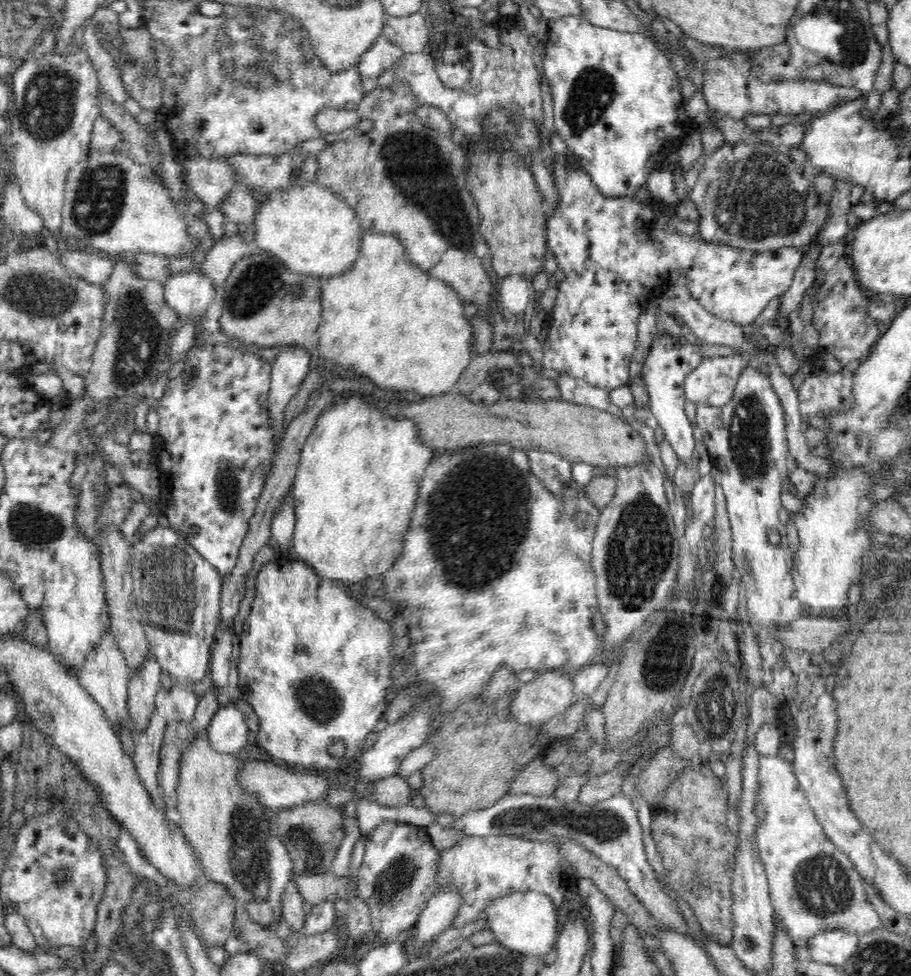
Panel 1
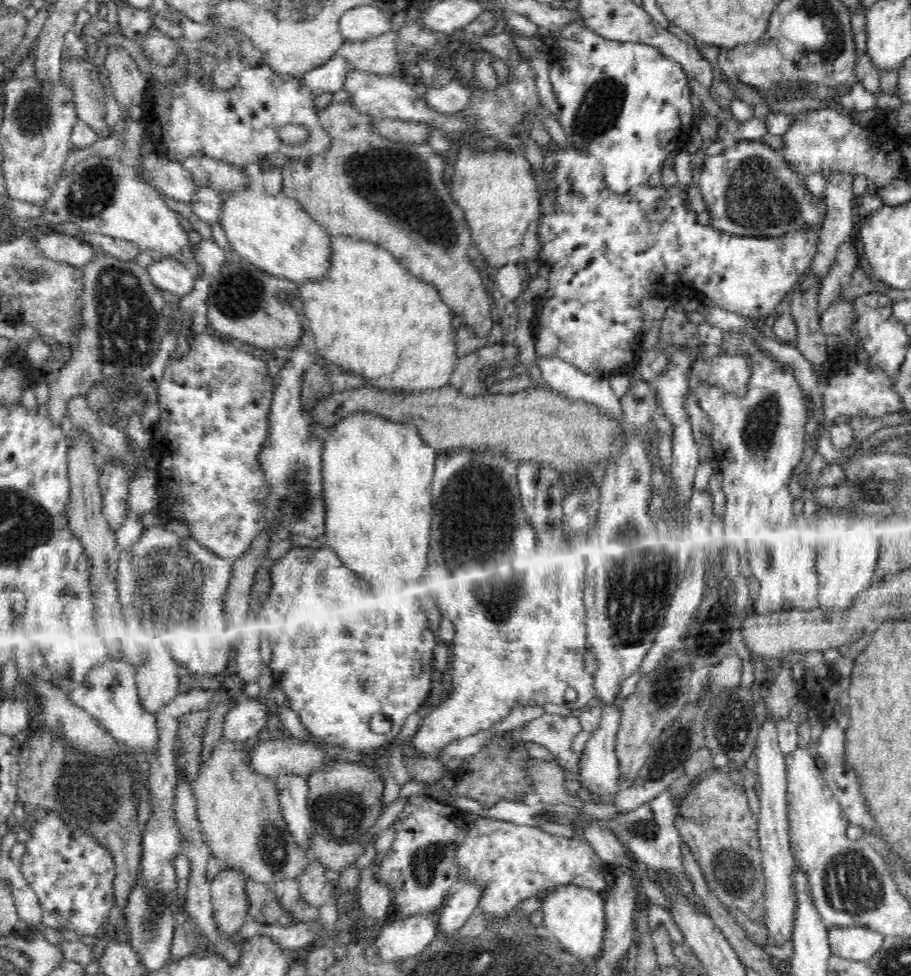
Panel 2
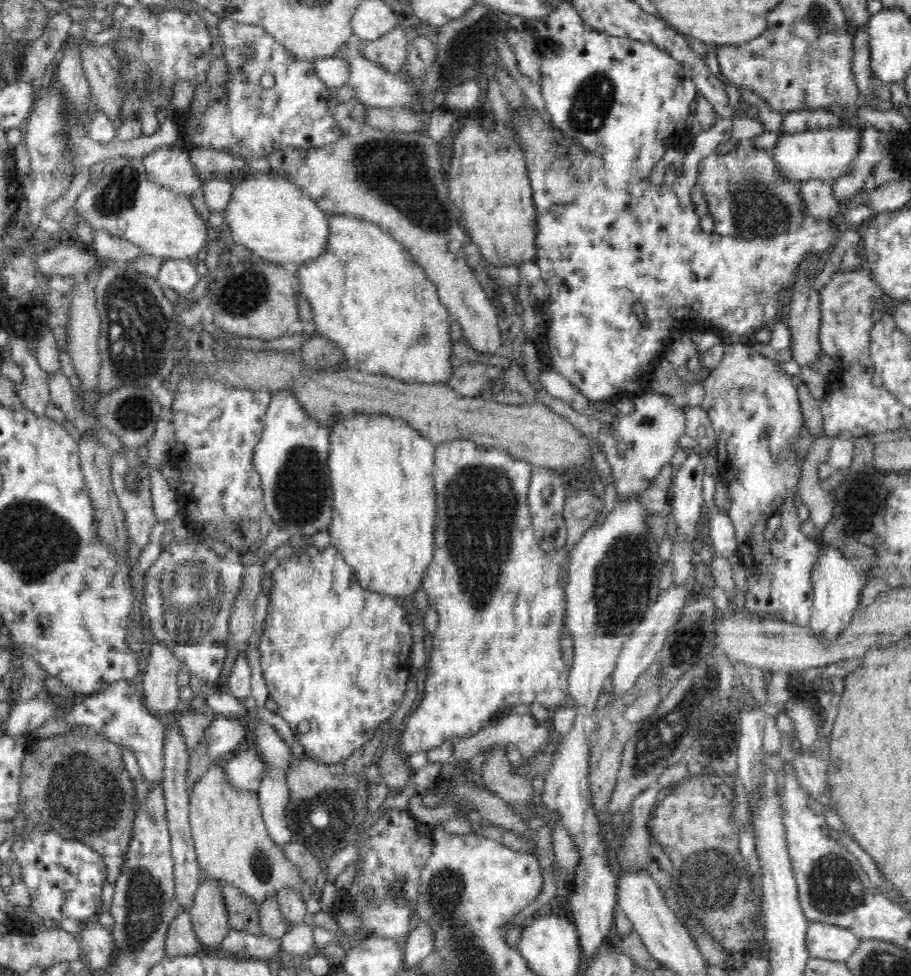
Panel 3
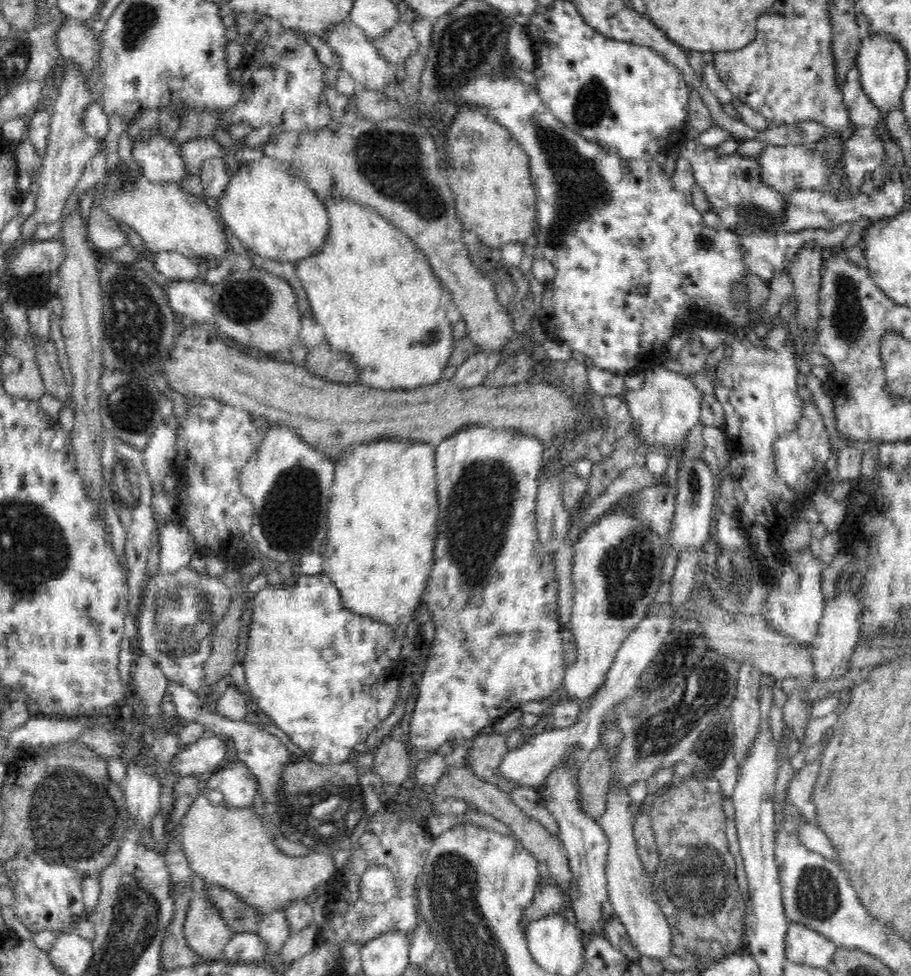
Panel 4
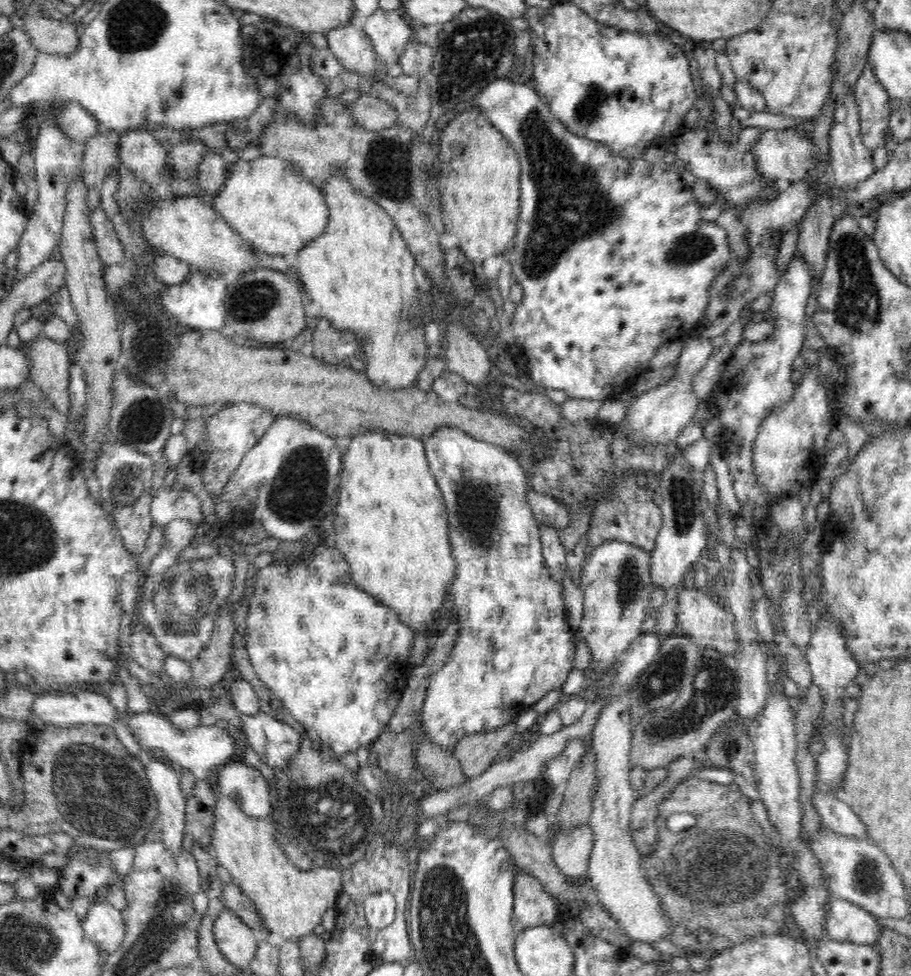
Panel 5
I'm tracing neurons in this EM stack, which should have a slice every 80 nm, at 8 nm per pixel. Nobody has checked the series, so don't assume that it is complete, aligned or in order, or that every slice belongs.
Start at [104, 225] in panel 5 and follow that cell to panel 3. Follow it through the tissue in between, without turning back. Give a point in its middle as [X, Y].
[105, 246]

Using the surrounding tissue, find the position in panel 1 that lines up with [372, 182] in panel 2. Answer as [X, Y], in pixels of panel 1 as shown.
[397, 167]

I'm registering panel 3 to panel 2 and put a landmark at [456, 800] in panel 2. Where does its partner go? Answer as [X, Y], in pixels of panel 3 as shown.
[430, 812]

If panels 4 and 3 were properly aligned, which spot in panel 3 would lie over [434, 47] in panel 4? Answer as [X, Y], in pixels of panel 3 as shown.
[432, 59]

